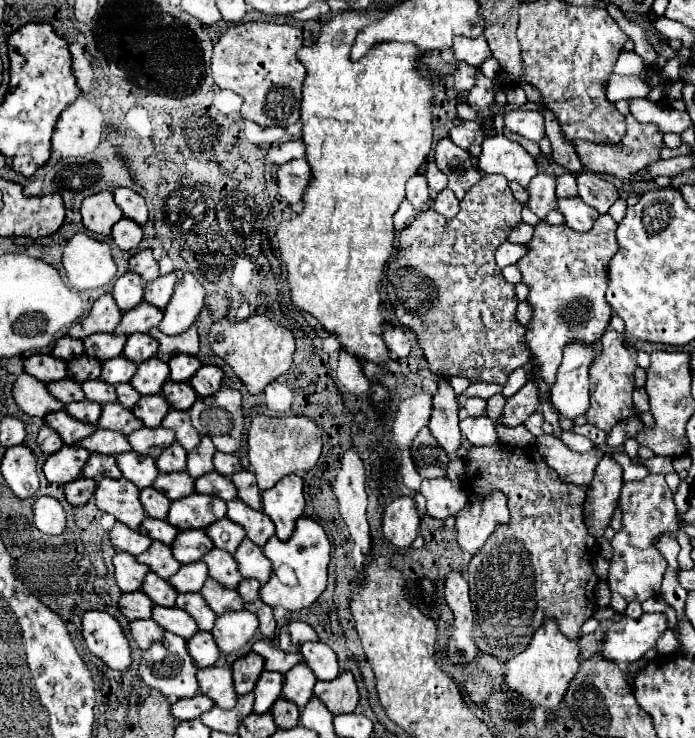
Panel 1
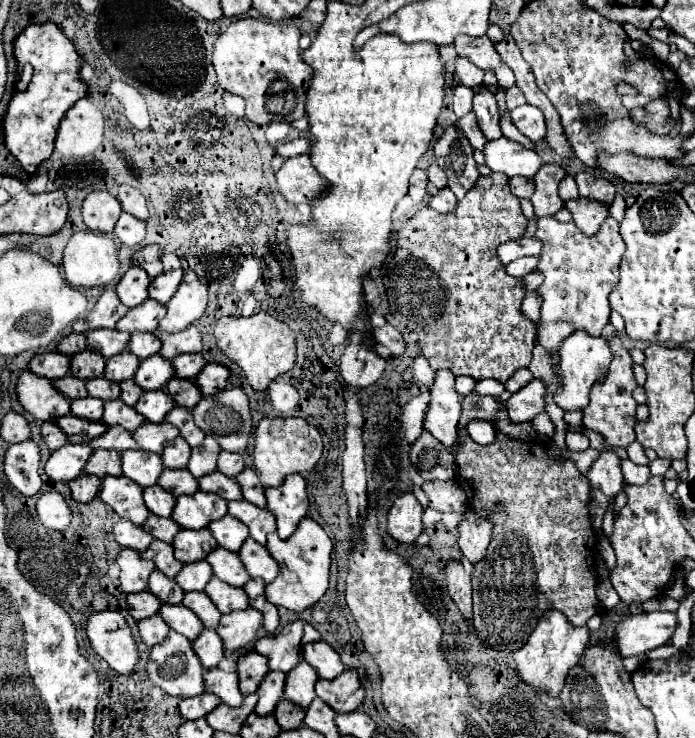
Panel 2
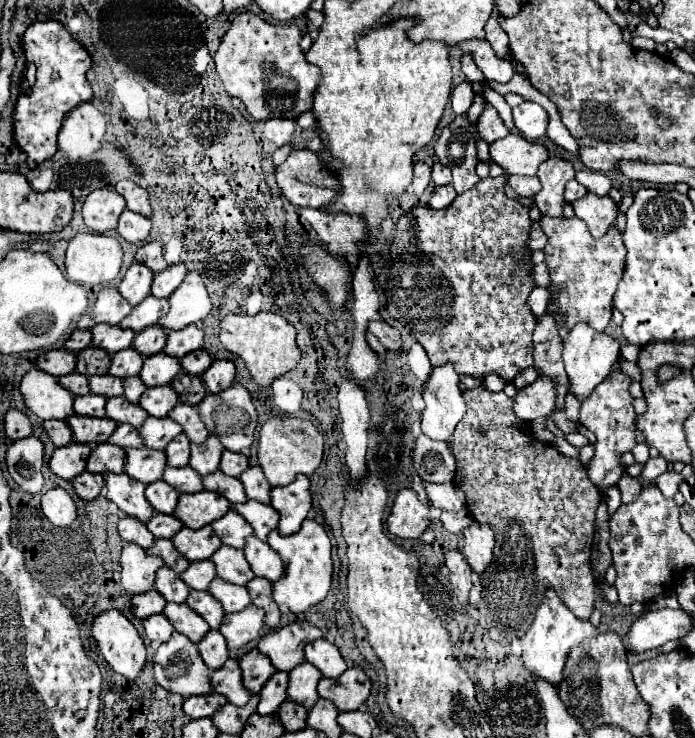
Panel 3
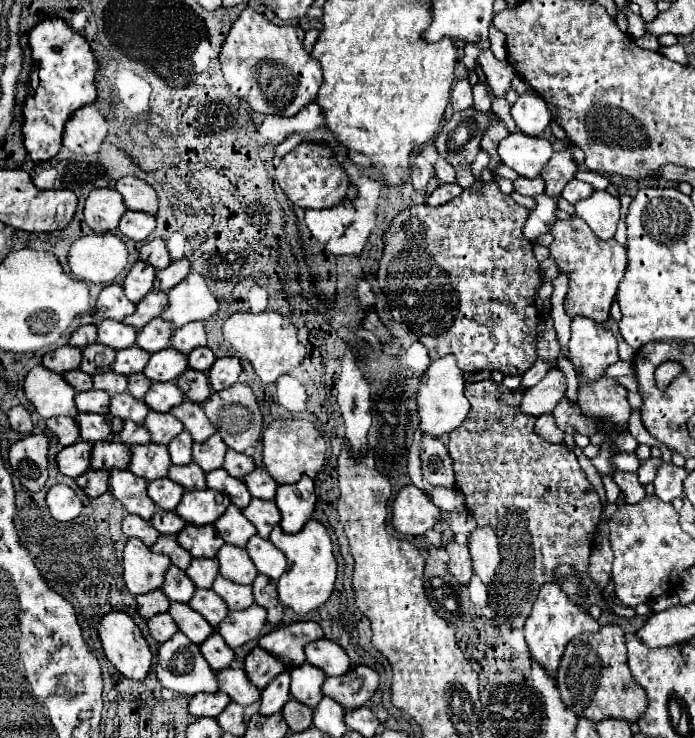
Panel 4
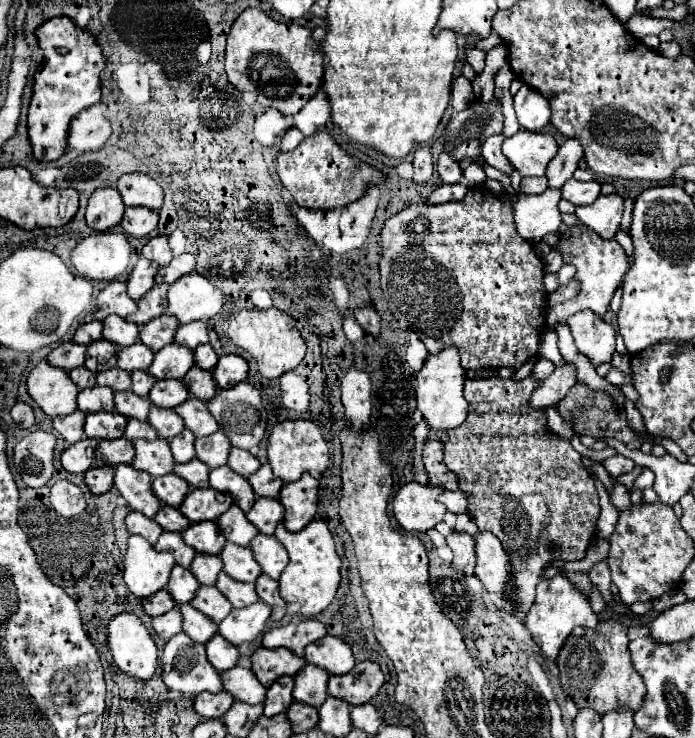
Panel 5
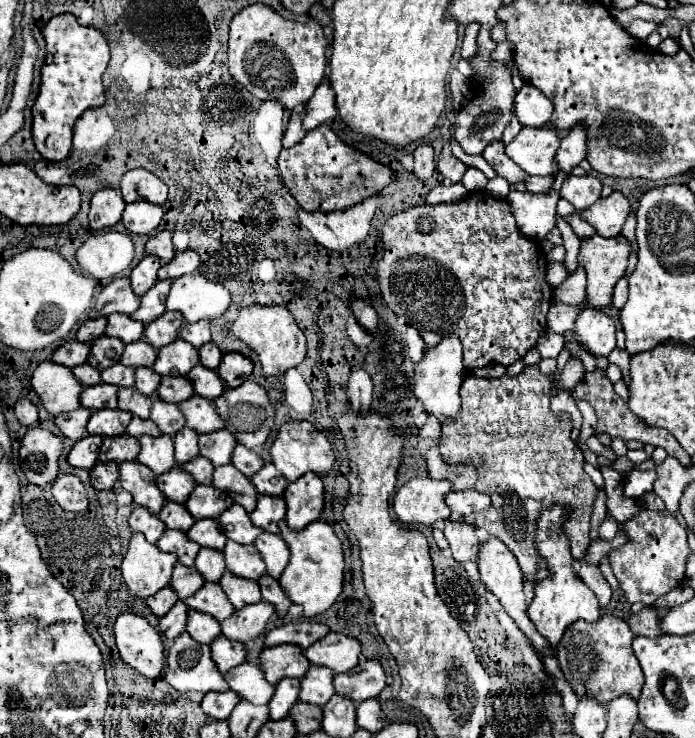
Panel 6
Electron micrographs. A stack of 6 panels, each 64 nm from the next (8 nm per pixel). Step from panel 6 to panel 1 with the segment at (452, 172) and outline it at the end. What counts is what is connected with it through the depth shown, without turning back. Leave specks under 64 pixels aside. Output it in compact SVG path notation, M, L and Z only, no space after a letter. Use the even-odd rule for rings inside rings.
M428 162L428 168L426 168L426 180L428 180L428 184L430 184L430 188L434 188L436 192L440 192L440 190L444 190L446 188L446 184L448 184L448 180L446 180L446 176L438 170L438 166L434 164L434 162Z

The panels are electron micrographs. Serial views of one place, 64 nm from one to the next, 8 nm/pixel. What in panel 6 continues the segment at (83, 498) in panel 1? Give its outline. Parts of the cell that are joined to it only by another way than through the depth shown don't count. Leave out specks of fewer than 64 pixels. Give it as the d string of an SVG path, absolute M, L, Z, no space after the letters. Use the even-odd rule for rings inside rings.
M96 464L90 470L90 478L92 478L92 486L96 490L110 490L114 486L114 482L118 480L118 464Z

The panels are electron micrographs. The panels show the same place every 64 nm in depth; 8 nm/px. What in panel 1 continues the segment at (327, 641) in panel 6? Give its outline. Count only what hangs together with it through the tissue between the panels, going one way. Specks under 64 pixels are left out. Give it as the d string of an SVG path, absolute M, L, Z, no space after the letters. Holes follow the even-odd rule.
M306 642L302 646L302 656L318 680L334 680L340 674L334 650L322 642Z

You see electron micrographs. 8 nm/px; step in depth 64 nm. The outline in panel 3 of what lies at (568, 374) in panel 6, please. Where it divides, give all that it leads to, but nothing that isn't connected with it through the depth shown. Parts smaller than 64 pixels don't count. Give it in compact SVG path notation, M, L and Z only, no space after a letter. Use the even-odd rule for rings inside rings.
M540 376L534 384L518 390L514 412L520 420L532 422L534 418L548 416L556 406L556 382L550 376Z

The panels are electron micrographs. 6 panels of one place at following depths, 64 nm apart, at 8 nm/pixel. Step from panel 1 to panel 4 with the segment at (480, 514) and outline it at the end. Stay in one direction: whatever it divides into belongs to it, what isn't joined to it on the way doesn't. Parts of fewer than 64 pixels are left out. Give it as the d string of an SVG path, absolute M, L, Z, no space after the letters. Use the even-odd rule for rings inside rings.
M476 528L468 536L470 556L472 556L472 568L480 576L480 580L490 588L494 582L494 576L500 568L500 546L498 538L492 528Z

